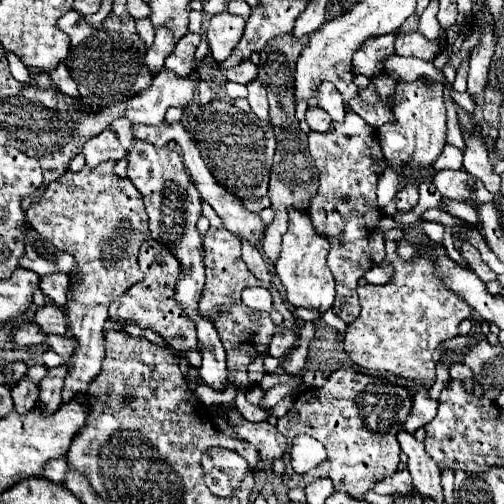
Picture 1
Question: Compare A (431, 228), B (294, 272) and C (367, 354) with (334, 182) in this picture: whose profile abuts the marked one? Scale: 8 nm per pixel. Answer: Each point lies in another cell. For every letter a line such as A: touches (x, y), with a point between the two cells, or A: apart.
A: apart
B: touches (326, 256)
C: touches (384, 251)

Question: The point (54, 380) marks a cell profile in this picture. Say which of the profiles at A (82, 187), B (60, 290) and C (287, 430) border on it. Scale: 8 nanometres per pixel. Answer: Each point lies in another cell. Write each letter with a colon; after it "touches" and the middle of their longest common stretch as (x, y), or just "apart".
A: touches (63, 381)
B: apart
C: apart

